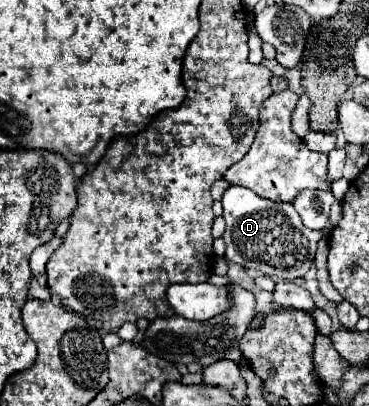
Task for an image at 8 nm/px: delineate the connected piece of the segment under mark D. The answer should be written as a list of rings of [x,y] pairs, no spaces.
[[[229,186],[221,198],[221,204],[223,204],[223,218],[227,222],[223,232],[225,258],[243,268],[255,268],[261,270],[263,274],[277,276],[283,280],[299,278],[311,268],[317,242],[321,238],[327,238],[341,218],[341,202],[337,200],[331,208],[329,228],[321,232],[309,230],[303,226],[293,204],[265,200],[243,186]]]

